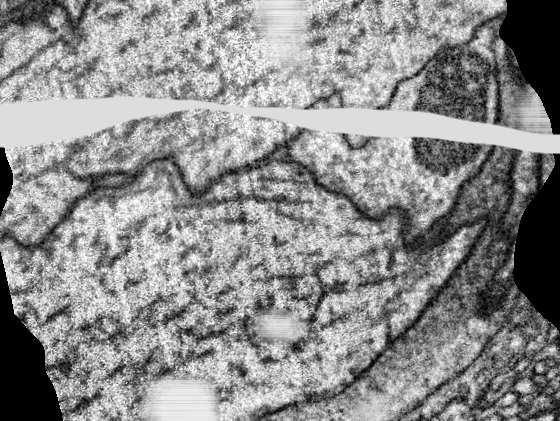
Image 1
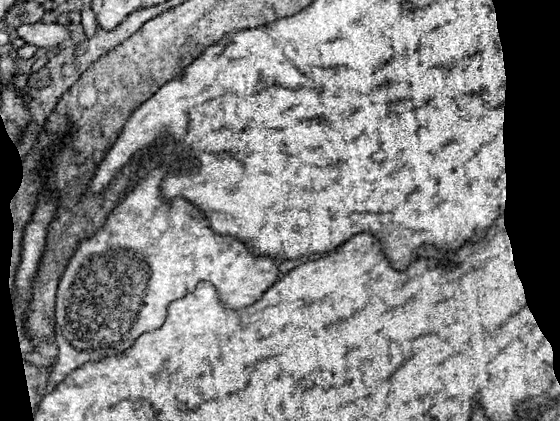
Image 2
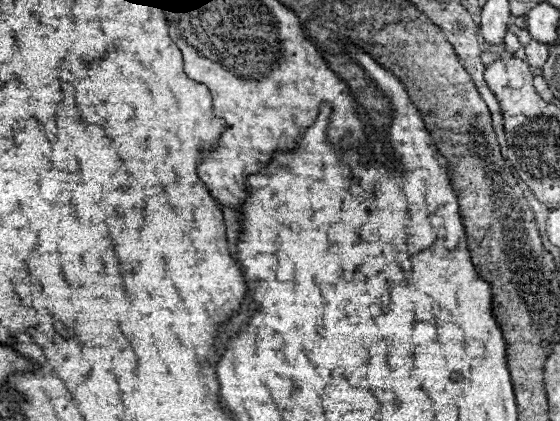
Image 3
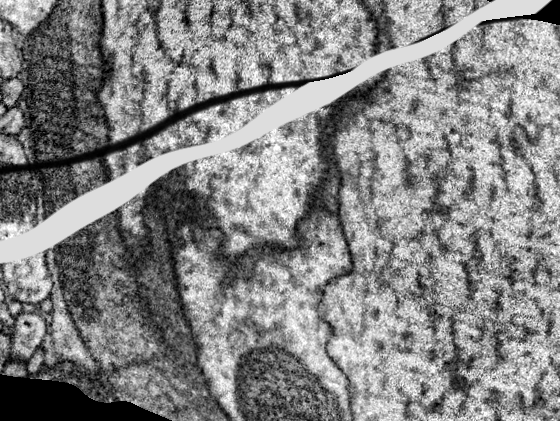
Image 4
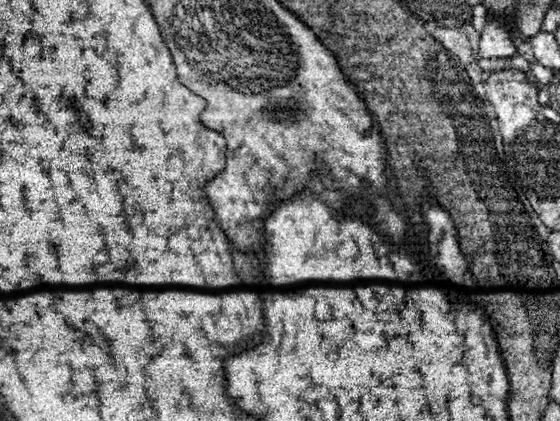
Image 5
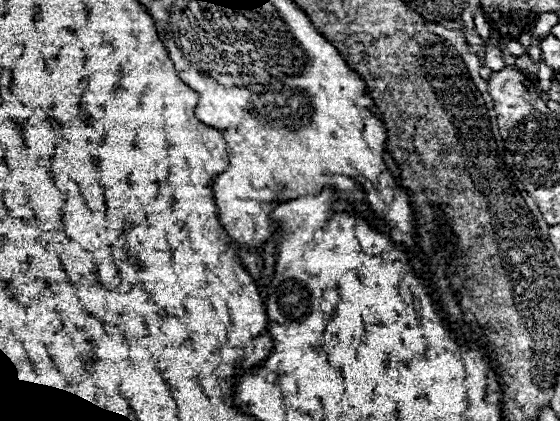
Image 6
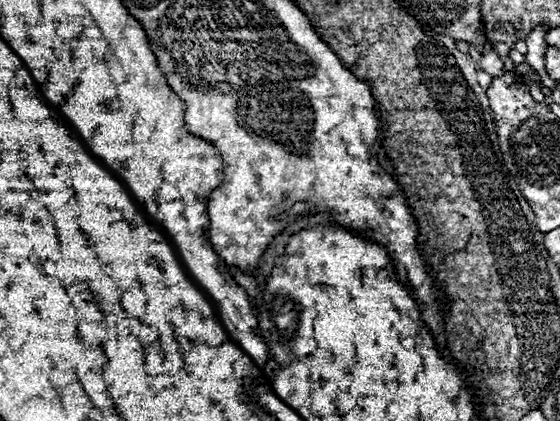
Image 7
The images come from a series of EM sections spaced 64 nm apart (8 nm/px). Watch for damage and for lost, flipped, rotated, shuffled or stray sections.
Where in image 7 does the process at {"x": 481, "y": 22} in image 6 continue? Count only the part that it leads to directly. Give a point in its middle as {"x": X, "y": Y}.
{"x": 492, "y": 65}

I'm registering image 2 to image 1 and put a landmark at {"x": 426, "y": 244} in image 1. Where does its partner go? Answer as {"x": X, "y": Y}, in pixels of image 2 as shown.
{"x": 135, "y": 177}

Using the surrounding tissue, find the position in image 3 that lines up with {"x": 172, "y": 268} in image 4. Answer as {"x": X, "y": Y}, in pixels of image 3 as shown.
{"x": 373, "y": 127}

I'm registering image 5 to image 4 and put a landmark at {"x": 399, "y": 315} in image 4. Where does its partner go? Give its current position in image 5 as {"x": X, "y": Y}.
{"x": 145, "y": 153}

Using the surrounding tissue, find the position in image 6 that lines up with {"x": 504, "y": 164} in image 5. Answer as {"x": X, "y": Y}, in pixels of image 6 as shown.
{"x": 503, "y": 152}

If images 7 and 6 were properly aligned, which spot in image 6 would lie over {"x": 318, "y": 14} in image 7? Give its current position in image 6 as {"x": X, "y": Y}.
{"x": 322, "y": 11}

